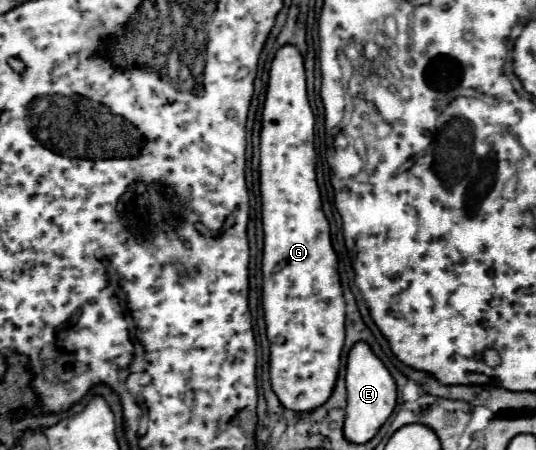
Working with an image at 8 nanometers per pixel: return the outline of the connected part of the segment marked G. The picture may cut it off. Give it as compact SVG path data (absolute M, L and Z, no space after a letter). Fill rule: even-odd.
M284 44L270 64L260 132L260 194L264 233L262 306L270 340L270 382L288 410L308 412L322 406L332 394L345 341L346 302L338 276L338 256L332 248L330 224L322 212L316 182L314 114L306 94L304 60L292 44Z

